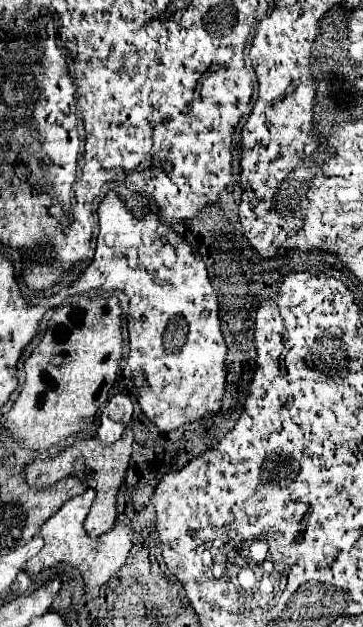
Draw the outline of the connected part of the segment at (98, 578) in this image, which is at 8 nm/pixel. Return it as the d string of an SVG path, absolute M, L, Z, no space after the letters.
M88 489L84 495L80 497L72 497L68 499L40 529L40 535L44 537L44 547L40 549L40 553L32 559L26 561L26 571L28 573L38 573L46 567L50 567L52 563L70 563L74 567L78 567L82 571L82 577L88 581L88 593L86 597L96 597L98 591L114 577L114 573L126 563L128 551L132 549L132 531L130 527L124 525L114 525L112 531L100 535L100 537L90 537L84 529L84 521L86 515L90 511L91 505L96 497L94 489Z

